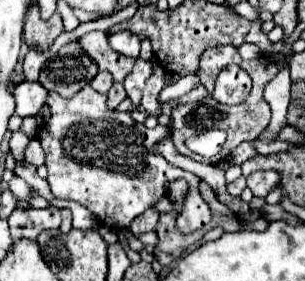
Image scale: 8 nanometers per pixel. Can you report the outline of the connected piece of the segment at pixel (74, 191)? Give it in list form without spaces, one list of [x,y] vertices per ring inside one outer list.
[[[89,85],[71,99],[51,93],[47,99],[51,117],[41,123],[39,141],[47,155],[51,193],[59,199],[81,203],[101,225],[121,231],[165,195],[165,181],[183,179],[183,173],[159,171],[163,157],[155,151],[155,143],[171,135],[167,127],[147,129],[143,123],[135,123],[131,113],[109,111],[105,101],[107,97]]]

